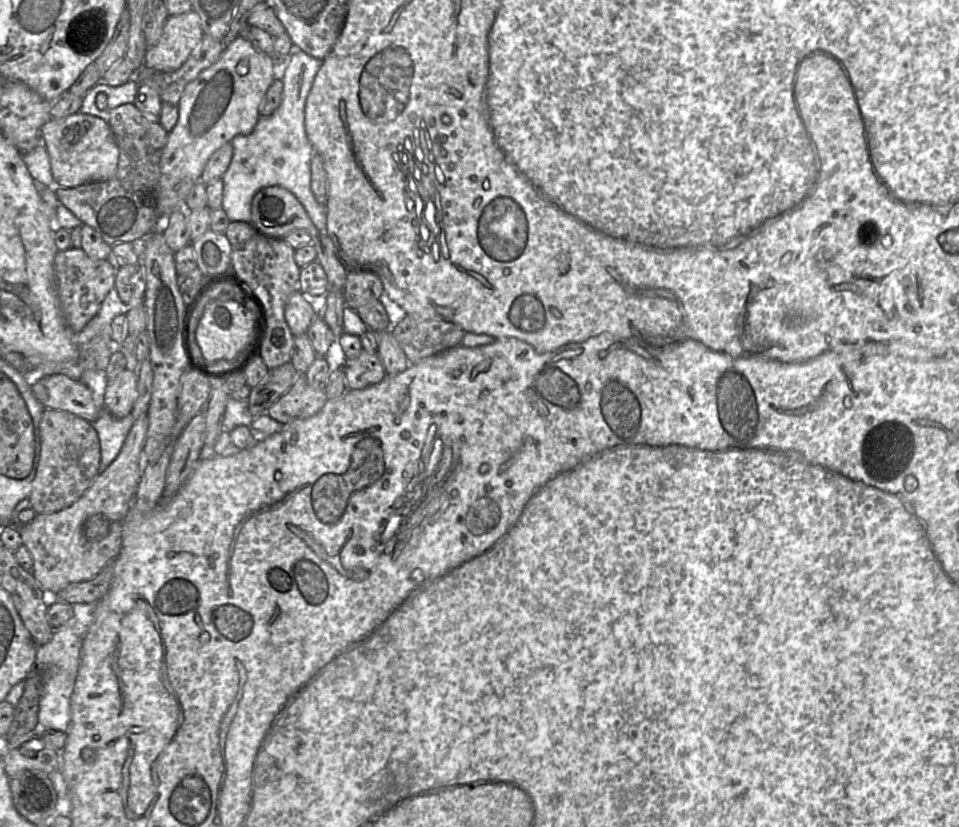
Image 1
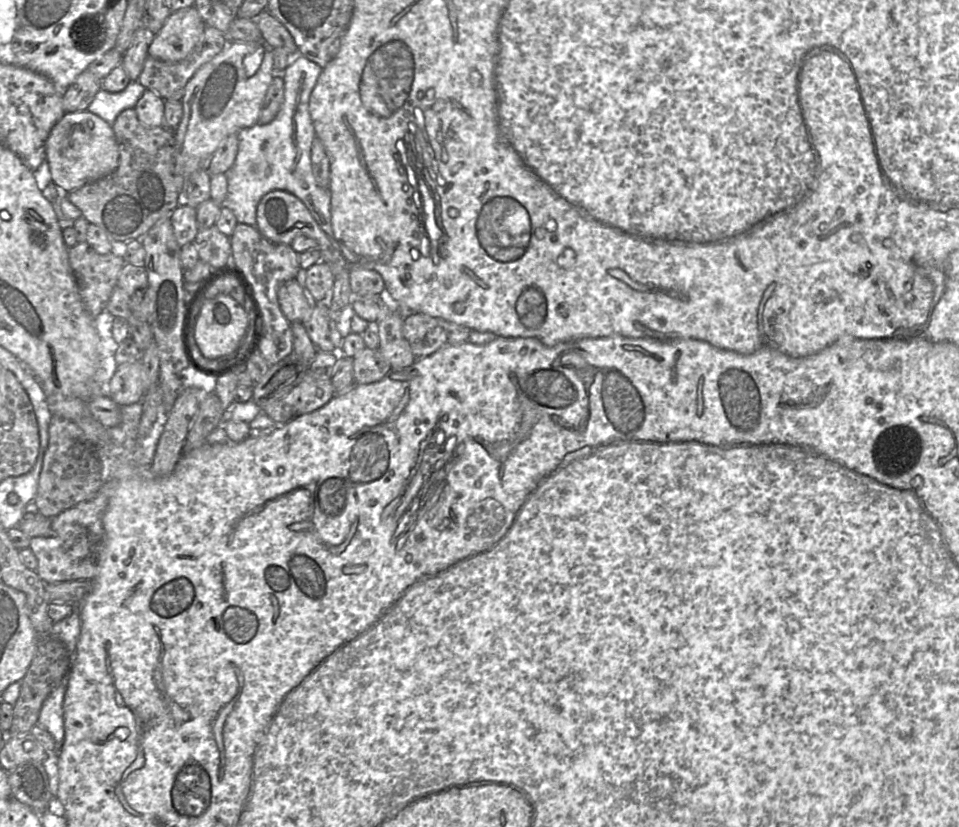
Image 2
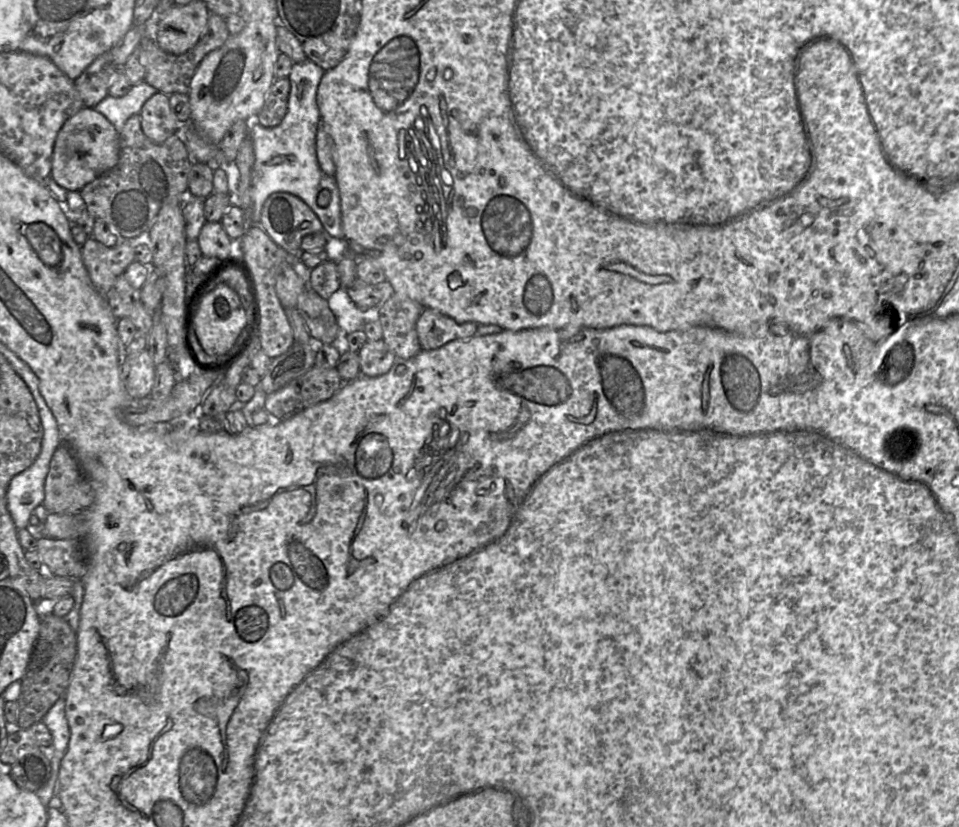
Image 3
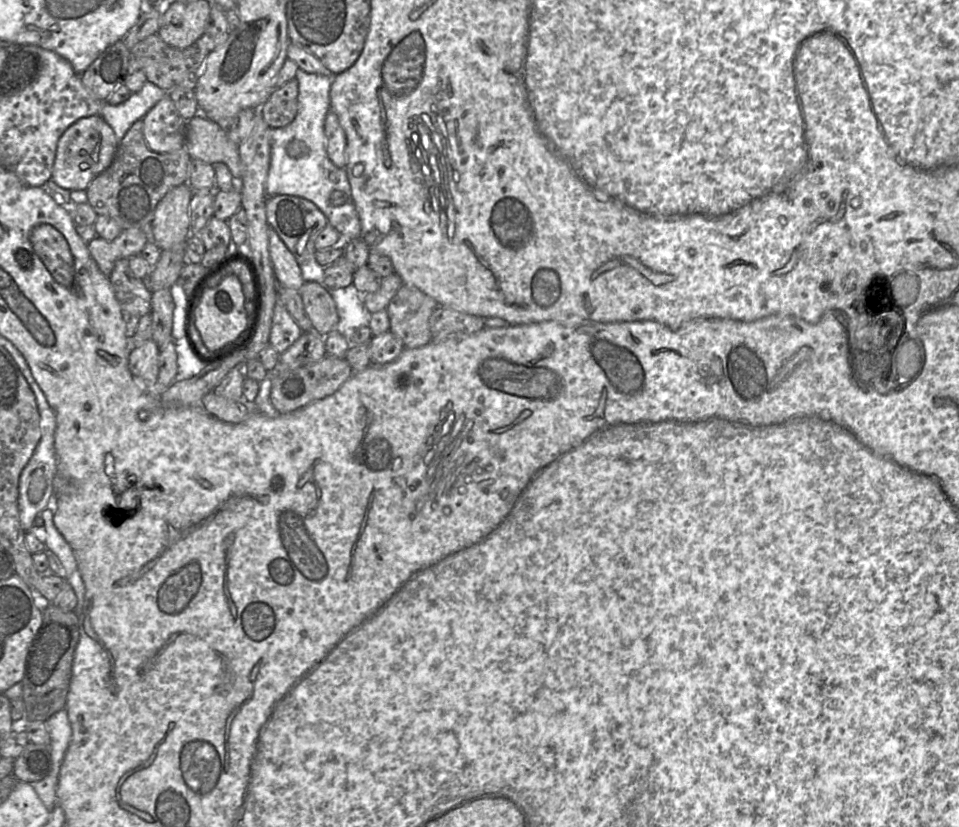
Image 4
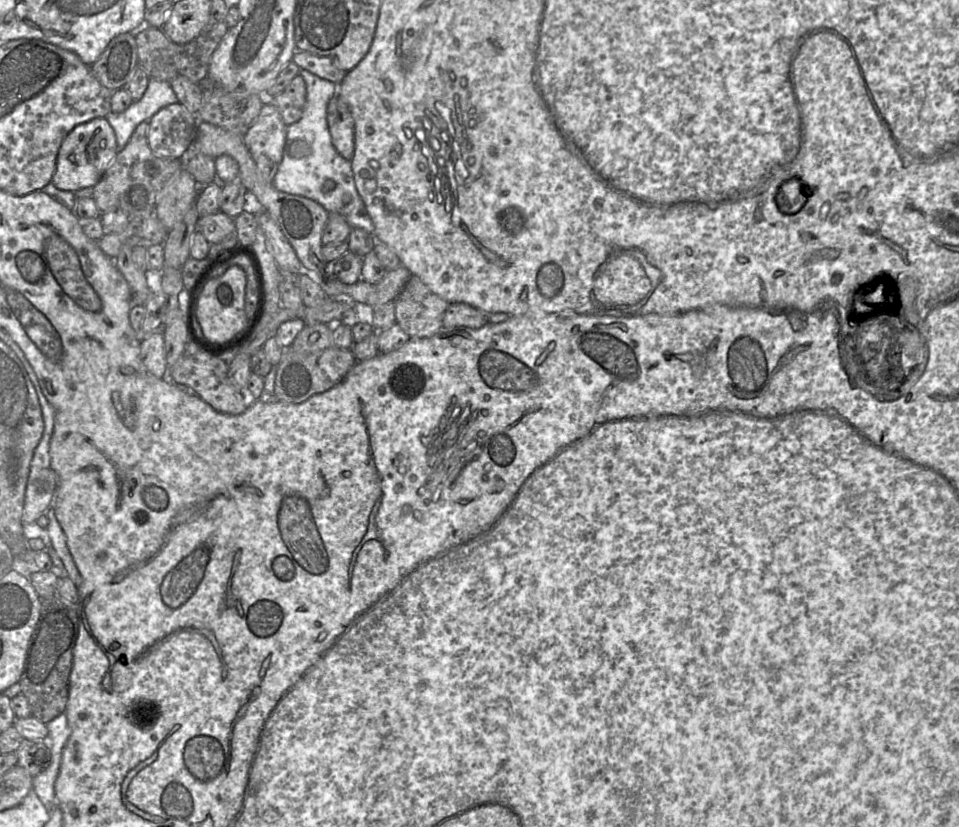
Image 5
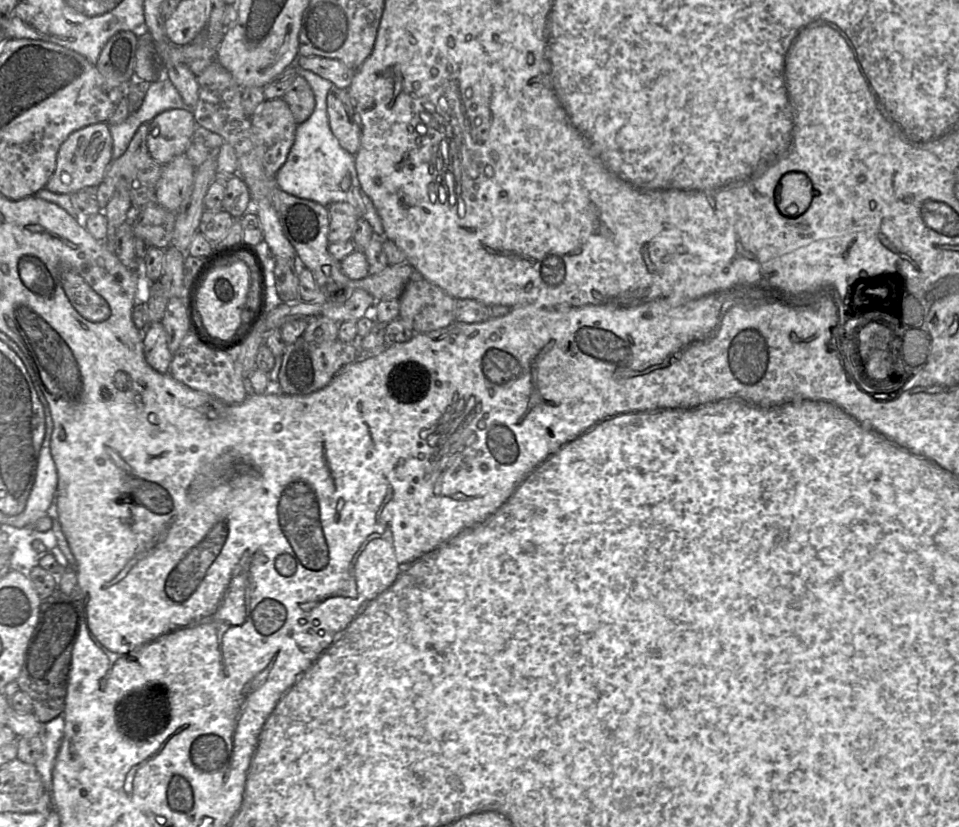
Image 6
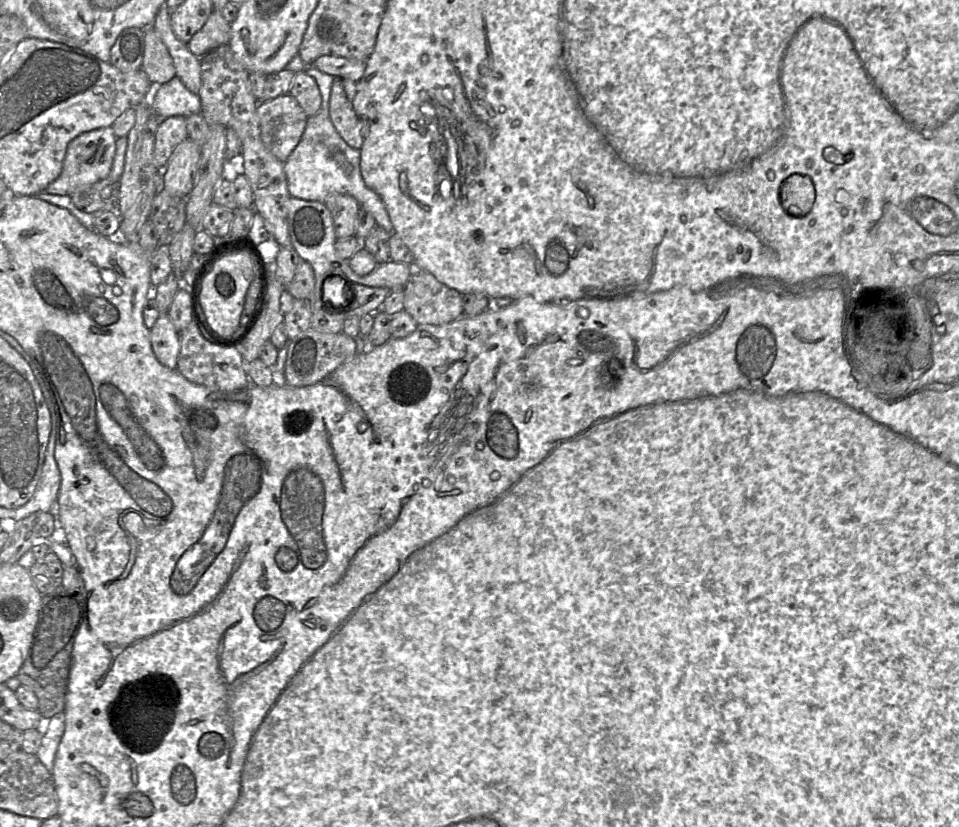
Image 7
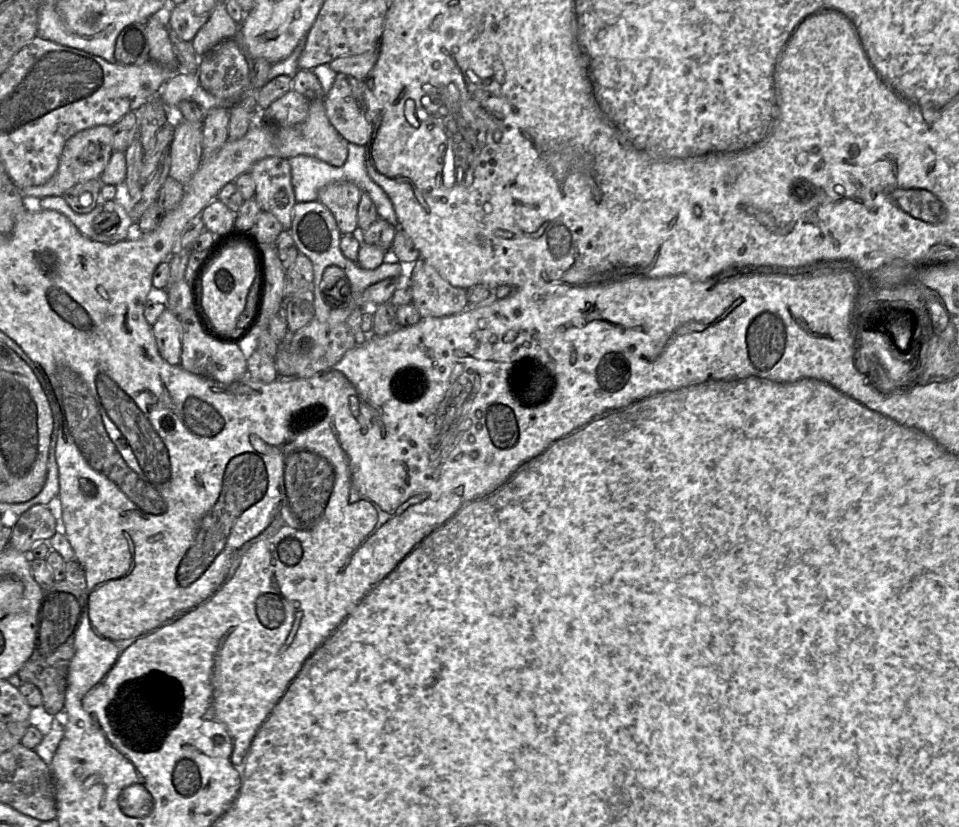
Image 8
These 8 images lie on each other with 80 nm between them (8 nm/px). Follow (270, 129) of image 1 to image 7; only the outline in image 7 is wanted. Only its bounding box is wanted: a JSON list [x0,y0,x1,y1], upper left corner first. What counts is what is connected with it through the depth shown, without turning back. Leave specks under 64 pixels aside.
[284,53,393,233]

